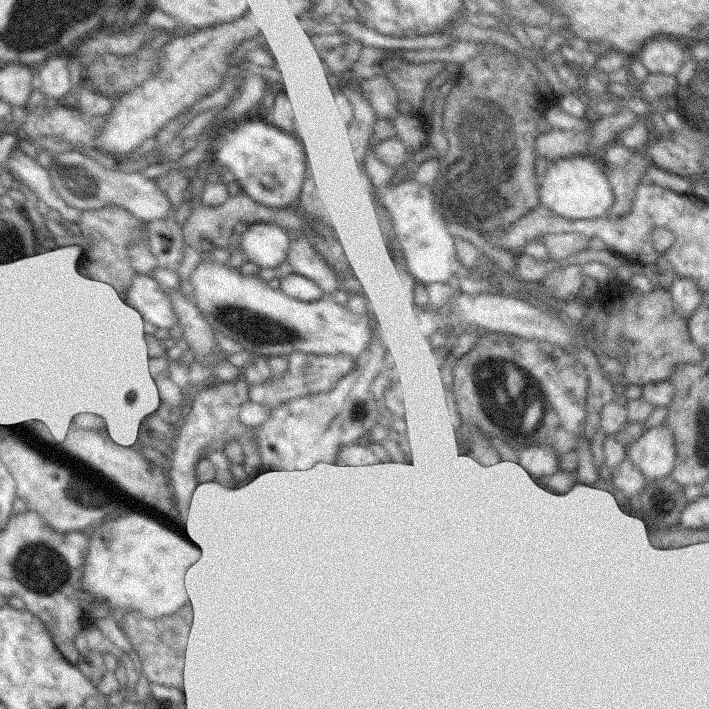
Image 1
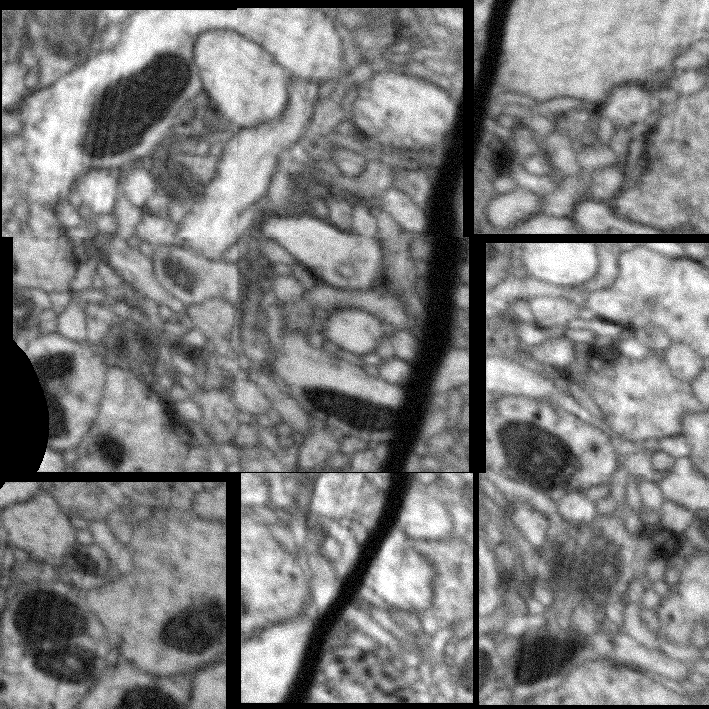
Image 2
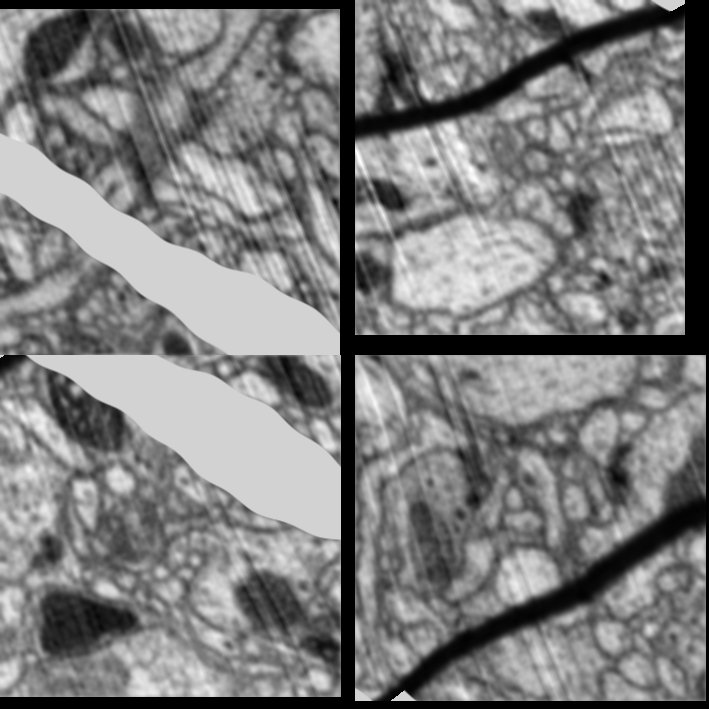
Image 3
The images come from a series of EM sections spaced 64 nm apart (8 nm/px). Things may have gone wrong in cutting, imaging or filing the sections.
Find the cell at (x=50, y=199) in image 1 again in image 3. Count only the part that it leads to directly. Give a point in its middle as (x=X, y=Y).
(x=18, y=256)

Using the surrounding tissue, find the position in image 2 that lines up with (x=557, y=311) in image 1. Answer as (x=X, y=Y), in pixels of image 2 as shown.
(x=559, y=375)

